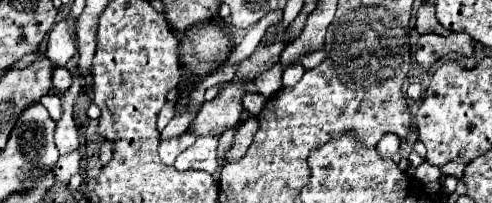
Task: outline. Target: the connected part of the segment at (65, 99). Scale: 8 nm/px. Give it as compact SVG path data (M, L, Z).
M76 75L72 87L60 97L62 99L62 117L56 121L56 147L58 147L60 155L70 153L80 147L80 137L78 137L76 123L74 123L74 103L76 103L76 97L80 95L80 89L82 89L82 83Z

